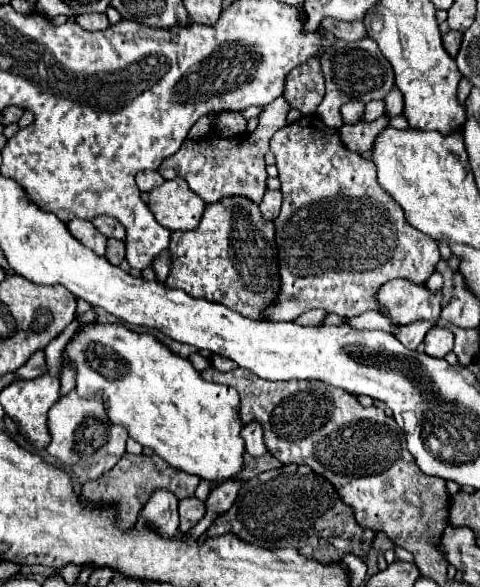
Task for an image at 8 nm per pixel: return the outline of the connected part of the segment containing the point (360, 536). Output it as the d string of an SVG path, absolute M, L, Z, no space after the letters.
M288 464L244 482L234 506L224 512L224 516L216 518L206 536L226 532L234 532L242 540L264 548L276 548L276 542L290 542L298 552L322 564L340 562L348 552L364 556L374 538L372 530L364 530L356 524L352 508L342 504L332 484L322 476L316 476L312 468L304 464Z

